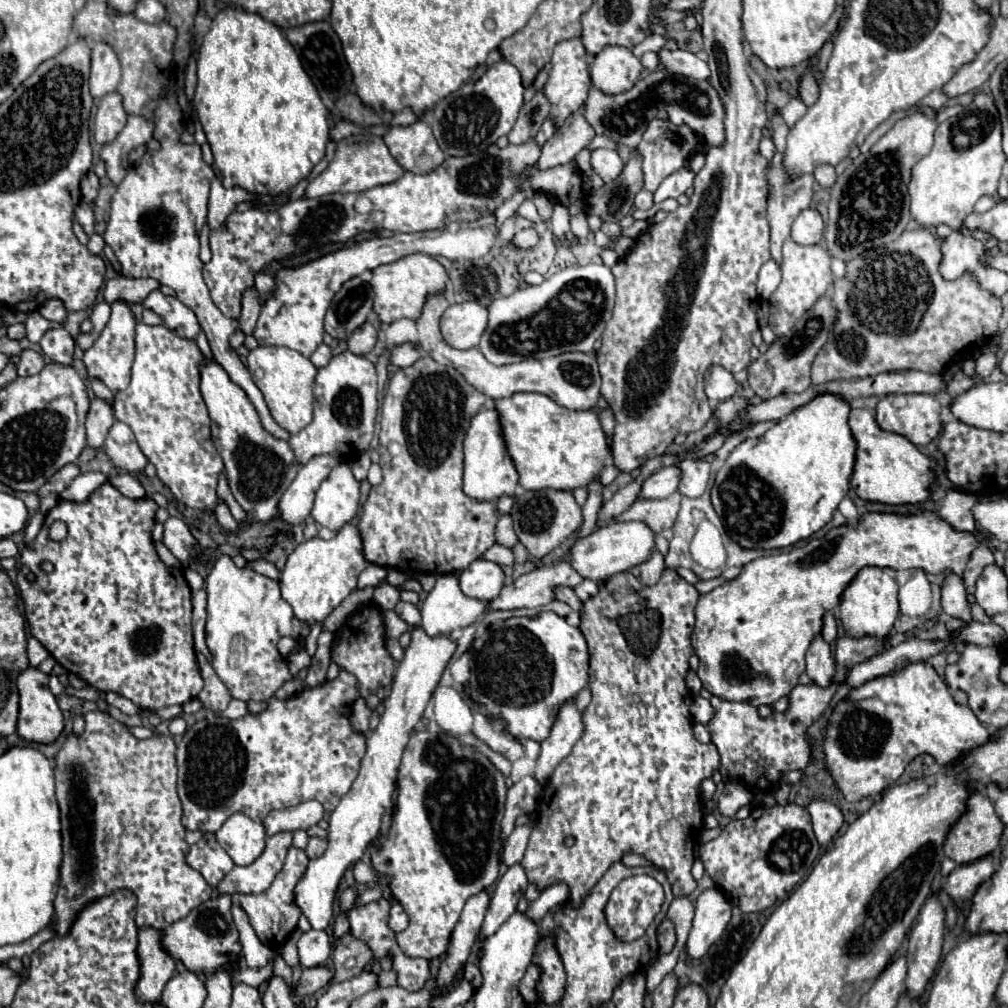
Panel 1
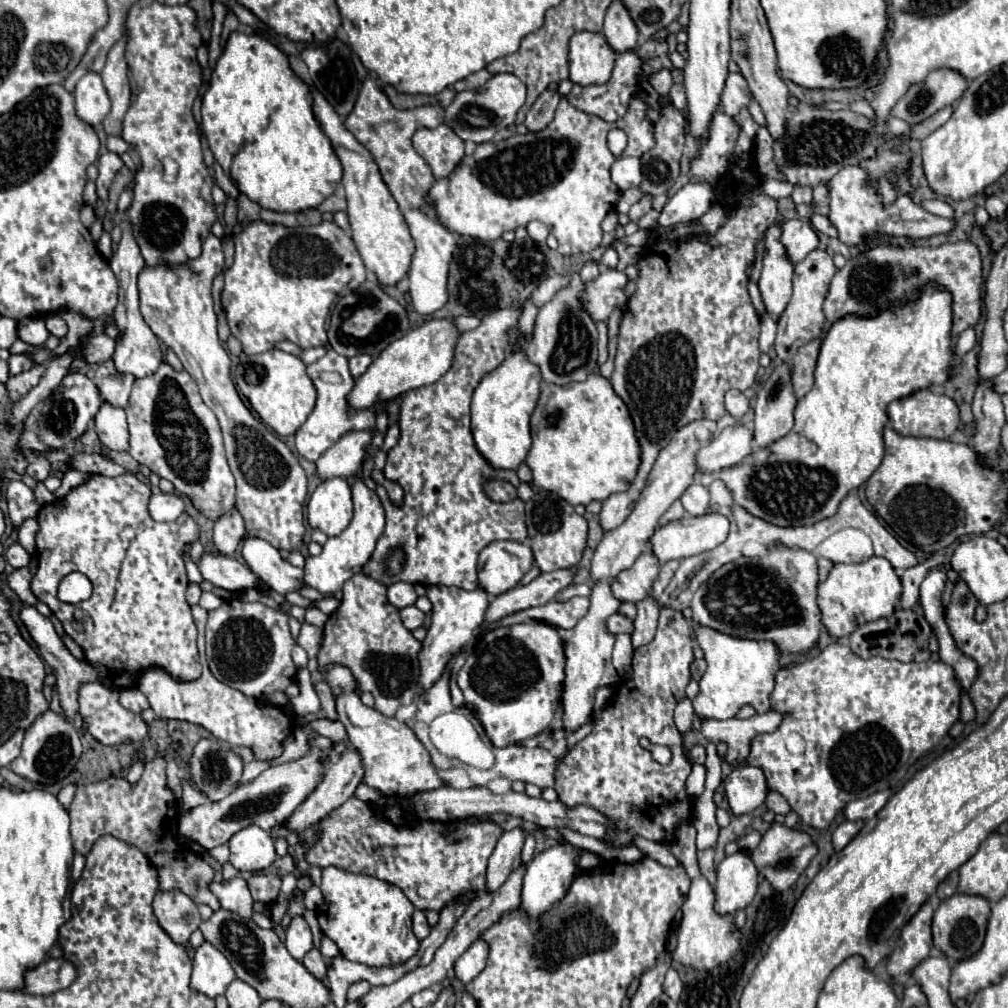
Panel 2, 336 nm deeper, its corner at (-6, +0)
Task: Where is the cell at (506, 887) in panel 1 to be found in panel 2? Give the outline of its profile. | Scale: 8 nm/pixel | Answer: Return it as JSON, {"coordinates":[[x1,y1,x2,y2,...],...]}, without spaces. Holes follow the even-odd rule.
{"coordinates":[[475,940,455,962,453,970,455,970,455,978,461,984,469,984,475,976,479,976,479,972,483,970,487,962,487,944,483,940]]}

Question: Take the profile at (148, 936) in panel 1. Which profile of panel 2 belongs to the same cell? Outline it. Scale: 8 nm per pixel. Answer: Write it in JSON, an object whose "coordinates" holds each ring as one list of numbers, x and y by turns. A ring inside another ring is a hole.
{"coordinates":[[181,890,157,892,153,900,153,912,161,928,177,942,187,944,193,930,199,928,201,916,197,904]]}

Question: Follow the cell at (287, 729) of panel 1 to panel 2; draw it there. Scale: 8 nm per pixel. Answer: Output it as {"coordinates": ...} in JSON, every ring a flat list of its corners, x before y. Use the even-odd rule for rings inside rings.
{"coordinates":[[213,736,201,738,189,760,189,774,195,788,211,800,223,800,231,794,241,778,241,772,241,758]]}

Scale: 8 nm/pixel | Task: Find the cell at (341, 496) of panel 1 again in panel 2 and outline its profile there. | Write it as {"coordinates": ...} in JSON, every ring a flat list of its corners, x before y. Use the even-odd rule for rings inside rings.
{"coordinates":[[345,478,323,480,309,498,307,520,327,536,341,534,353,518,351,486]]}

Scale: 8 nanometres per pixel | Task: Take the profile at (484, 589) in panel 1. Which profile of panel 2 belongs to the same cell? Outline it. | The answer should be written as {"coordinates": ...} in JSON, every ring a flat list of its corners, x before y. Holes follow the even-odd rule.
{"coordinates":[[497,540,479,554,479,582,489,594,497,596,515,588,531,566,533,552,529,544]]}

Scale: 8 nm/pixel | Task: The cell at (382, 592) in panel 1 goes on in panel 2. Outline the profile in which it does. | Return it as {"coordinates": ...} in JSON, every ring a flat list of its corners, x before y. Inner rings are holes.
{"coordinates":[[395,582,393,586,387,588,387,598,395,608,405,608,405,606,413,606,417,600,417,594,413,590,411,584,407,582]]}

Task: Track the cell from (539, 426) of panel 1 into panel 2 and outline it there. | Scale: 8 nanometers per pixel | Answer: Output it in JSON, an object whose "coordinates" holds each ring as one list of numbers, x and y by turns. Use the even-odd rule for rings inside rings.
{"coordinates":[[589,374,587,380,569,382,565,386,543,382,537,408,531,416,531,438,533,446,525,462,533,470,533,486,559,494,571,506,587,506,593,500,603,502,615,492,625,492,641,464,641,446,629,408,601,374]]}

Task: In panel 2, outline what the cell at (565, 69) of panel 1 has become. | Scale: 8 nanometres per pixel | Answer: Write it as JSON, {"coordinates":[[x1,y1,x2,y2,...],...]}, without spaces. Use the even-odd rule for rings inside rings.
{"coordinates":[[577,32,569,42,569,70,575,84,605,84,611,78,617,54,599,32]]}

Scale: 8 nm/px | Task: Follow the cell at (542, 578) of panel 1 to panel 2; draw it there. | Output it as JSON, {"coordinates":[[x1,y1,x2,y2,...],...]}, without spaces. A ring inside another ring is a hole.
{"coordinates":[[647,548,629,570,619,574,617,582,613,584,613,596,619,598,621,602,643,600,651,592,651,586,657,580,659,568,661,568,661,562,653,554,653,550]]}

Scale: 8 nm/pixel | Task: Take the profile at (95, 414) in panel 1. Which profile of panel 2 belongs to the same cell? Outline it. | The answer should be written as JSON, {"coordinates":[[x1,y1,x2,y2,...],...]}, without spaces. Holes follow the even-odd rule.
{"coordinates":[[107,360,107,362,101,362,99,368,95,370,93,382,99,388,103,400,111,402,113,406,125,408,129,402,129,394,131,394,131,386,135,382,135,376,117,372,113,360]]}

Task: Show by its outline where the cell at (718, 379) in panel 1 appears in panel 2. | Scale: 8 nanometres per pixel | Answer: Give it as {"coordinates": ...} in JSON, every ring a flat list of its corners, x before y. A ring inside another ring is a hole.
{"coordinates":[[729,390,729,392,725,394,725,408,727,408,727,412,729,412,733,418,741,418,741,416,747,414,747,410,749,410,749,400,747,400,747,396,745,396,743,392,739,392,739,390]]}

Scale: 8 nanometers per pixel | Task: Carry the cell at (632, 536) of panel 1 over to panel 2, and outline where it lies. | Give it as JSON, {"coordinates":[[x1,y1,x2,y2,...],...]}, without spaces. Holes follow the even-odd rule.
{"coordinates":[[711,512,711,514,703,514,699,518,681,518,681,520,669,522,667,526,657,528,649,542,651,542,651,548,655,550,659,562,665,564,669,560,681,560,687,556,695,556,695,554,713,550,715,546,725,542,727,534,729,534,729,520,717,512]]}

